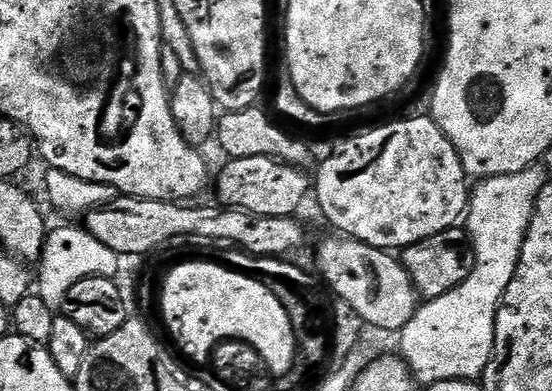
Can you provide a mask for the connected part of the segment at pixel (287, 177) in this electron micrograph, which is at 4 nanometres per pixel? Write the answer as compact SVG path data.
M255 156L254 158L238 158L237 160L229 159L227 161L228 165L220 172L220 177L215 177L214 188L216 184L216 192L220 195L219 203L221 205L227 206L229 208L240 208L243 212L249 212L250 214L258 214L259 216L290 216L295 217L297 215L296 211L304 204L304 199L309 199L310 196L310 176L307 171L303 168L295 168L293 164L284 164L280 160L275 160L269 156Z

